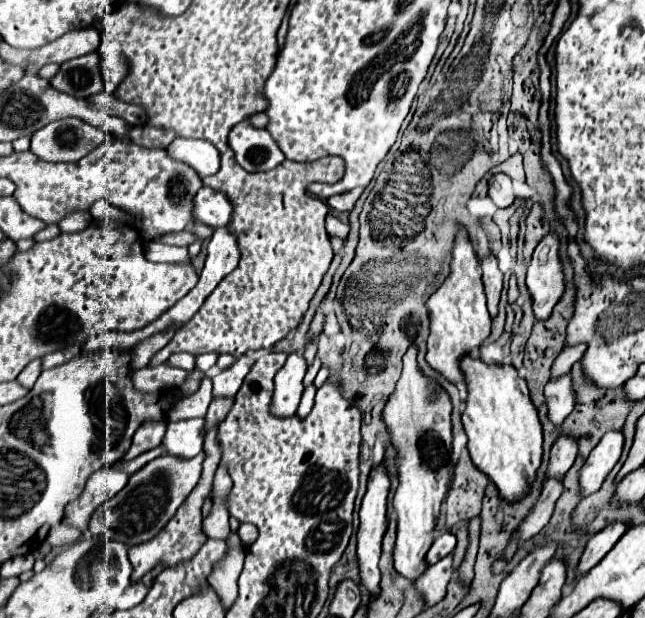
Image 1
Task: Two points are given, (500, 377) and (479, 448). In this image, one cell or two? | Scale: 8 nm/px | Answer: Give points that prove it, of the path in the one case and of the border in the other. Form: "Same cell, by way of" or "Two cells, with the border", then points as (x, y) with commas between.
Same cell, by way of (495, 415)

